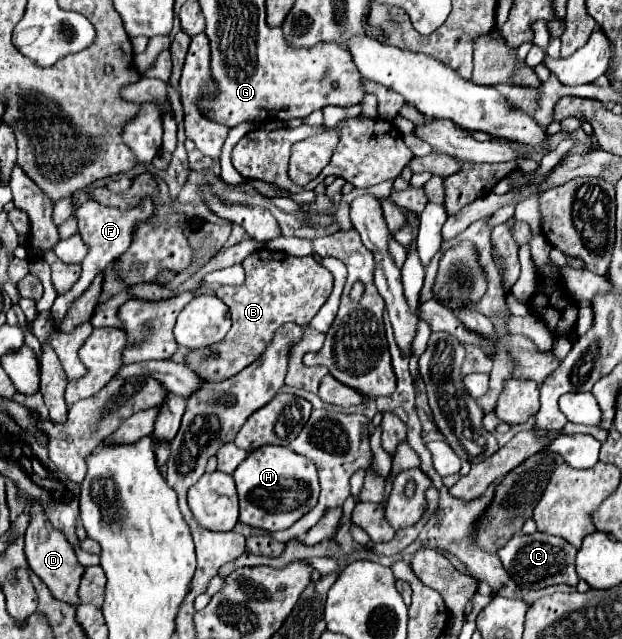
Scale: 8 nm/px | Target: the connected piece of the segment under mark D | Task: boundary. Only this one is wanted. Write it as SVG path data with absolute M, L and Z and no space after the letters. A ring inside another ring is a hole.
M38 501L28 503L28 515L30 515L30 523L28 523L28 529L24 535L24 539L26 539L24 551L26 551L28 565L48 585L48 589L52 591L52 595L56 599L66 601L70 605L76 605L76 587L80 583L80 575L82 575L84 567L78 563L76 553L70 547L70 543L64 539L64 535L48 523L44 507ZM42 535L44 535L44 539L42 539Z

